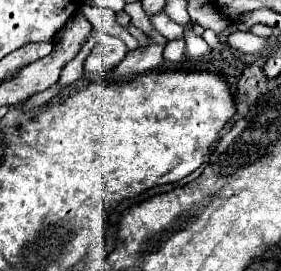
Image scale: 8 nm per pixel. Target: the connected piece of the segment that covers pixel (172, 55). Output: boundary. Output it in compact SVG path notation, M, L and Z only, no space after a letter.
M174 39L174 41L170 41L170 43L164 47L164 59L166 59L166 61L182 61L182 57L184 57L184 47L186 47L184 39Z

